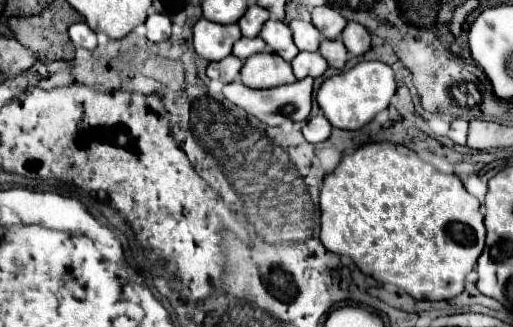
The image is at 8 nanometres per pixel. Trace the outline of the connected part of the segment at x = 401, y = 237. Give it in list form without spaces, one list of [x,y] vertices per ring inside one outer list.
[[[367,143],[343,155],[321,189],[321,243],[337,255],[349,255],[355,265],[379,283],[391,283],[413,299],[443,301],[463,293],[467,273],[475,267],[485,247],[481,203],[467,193],[459,177],[437,171],[421,161],[415,151],[397,143]]]

